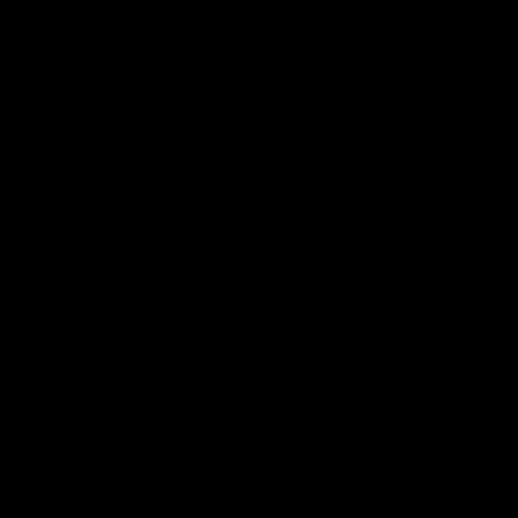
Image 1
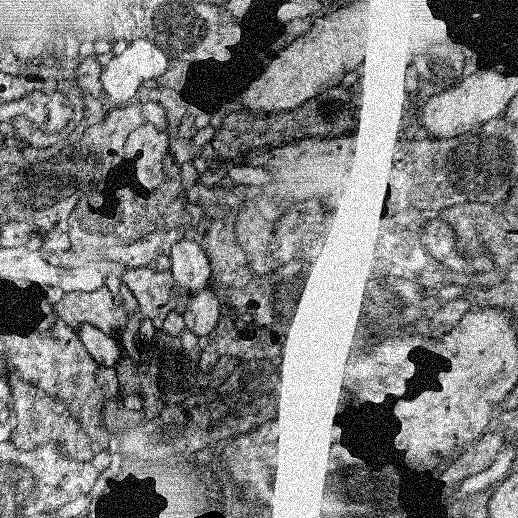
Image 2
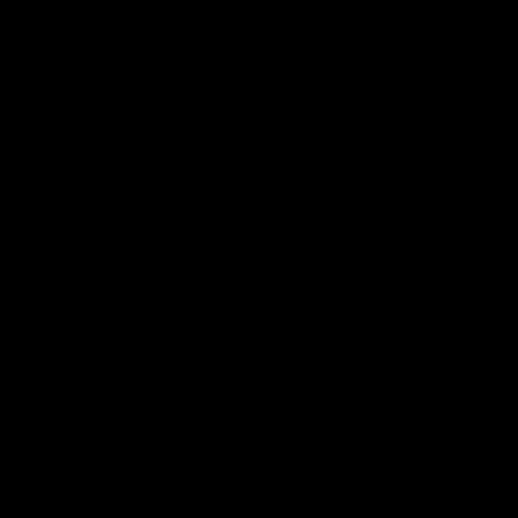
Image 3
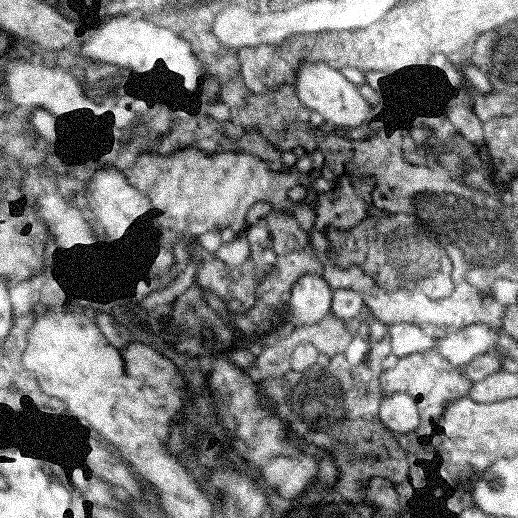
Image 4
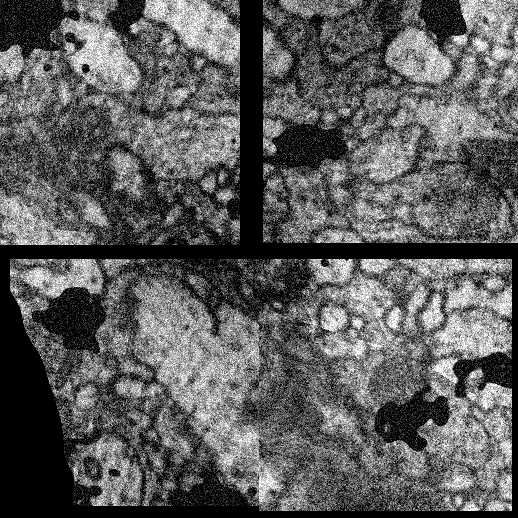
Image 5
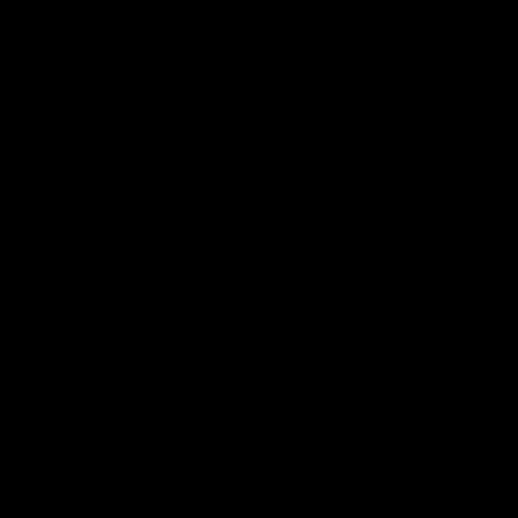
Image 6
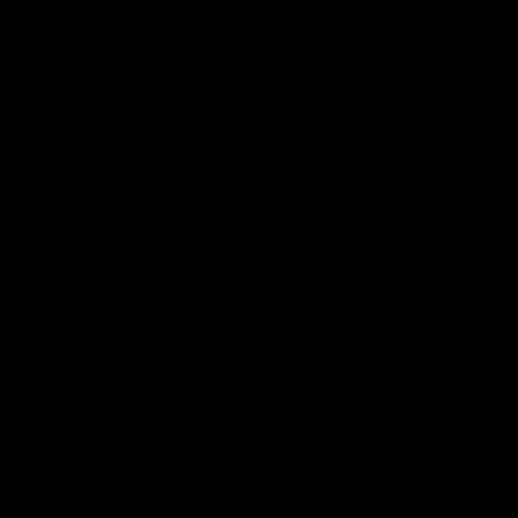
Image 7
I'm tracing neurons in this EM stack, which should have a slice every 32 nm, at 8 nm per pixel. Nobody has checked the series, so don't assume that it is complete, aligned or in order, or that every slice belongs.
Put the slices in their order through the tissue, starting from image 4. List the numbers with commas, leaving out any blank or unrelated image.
4, 5, 2

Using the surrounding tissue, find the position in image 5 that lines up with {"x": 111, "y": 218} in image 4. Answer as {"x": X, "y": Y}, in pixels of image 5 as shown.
{"x": 116, "y": 187}

